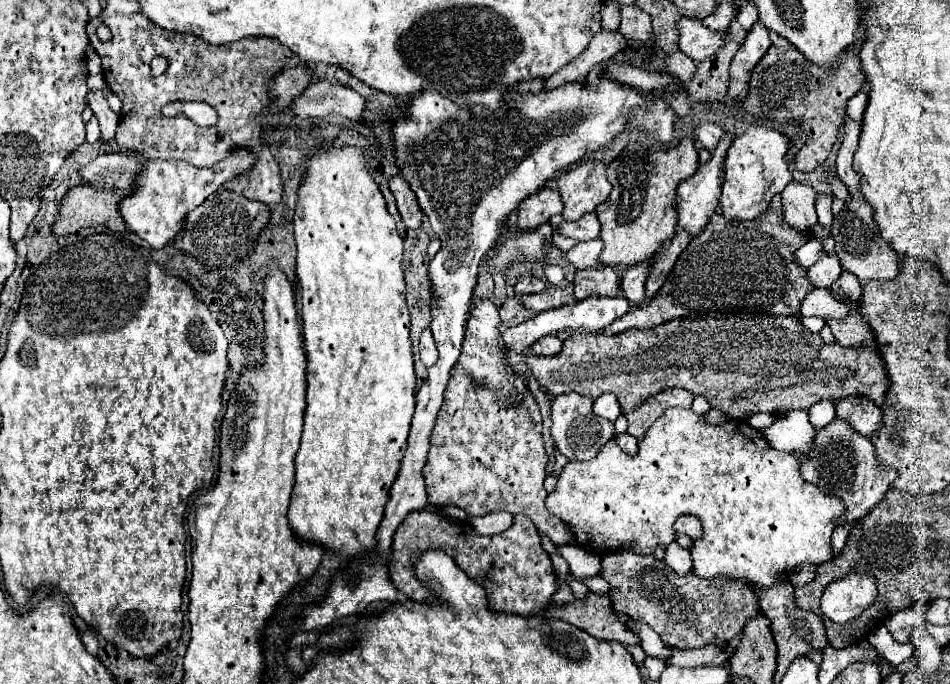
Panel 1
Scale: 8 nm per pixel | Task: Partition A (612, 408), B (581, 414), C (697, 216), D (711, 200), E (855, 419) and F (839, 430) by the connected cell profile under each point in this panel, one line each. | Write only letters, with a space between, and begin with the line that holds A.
A
B
C D
E
F

